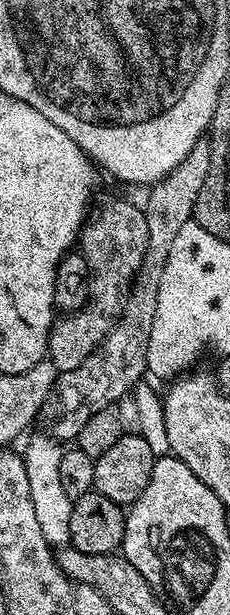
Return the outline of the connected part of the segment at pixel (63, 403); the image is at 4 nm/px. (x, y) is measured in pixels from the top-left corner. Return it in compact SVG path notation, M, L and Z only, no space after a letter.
M199 140L160 181L150 186L147 205L143 209L145 223L149 227L149 243L143 256L138 273L131 282L131 291L127 294L121 316L127 325L112 328L107 338L77 367L68 373L59 373L50 395L45 399L41 414L41 425L48 434L60 443L71 443L78 438L81 427L89 423L97 411L114 406L123 396L130 394L144 380L148 372L146 351L149 344L149 333L153 326L154 307L157 305L159 277L169 258L169 249L173 239L185 223L193 220L197 195L201 195L201 183L205 183L205 175L213 168L212 146L206 140Z

